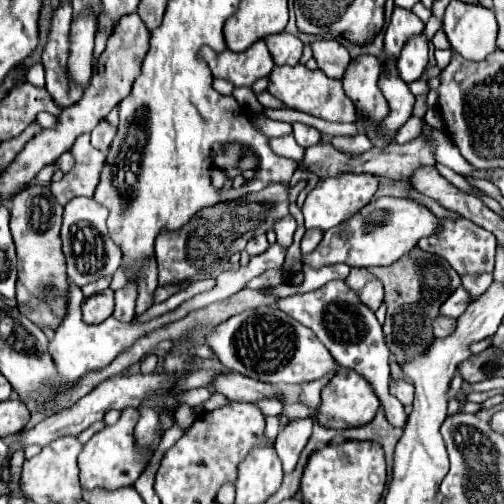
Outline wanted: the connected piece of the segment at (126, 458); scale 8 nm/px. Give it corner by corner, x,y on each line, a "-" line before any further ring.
123,408
121,418
113,426
105,426
103,430
95,432
91,440
83,446
83,452
79,454
79,470
81,470
81,486
87,490
93,490
97,486
101,488
121,488
131,486
143,468
143,452
139,452
139,446
135,444
135,424
139,420
139,408

